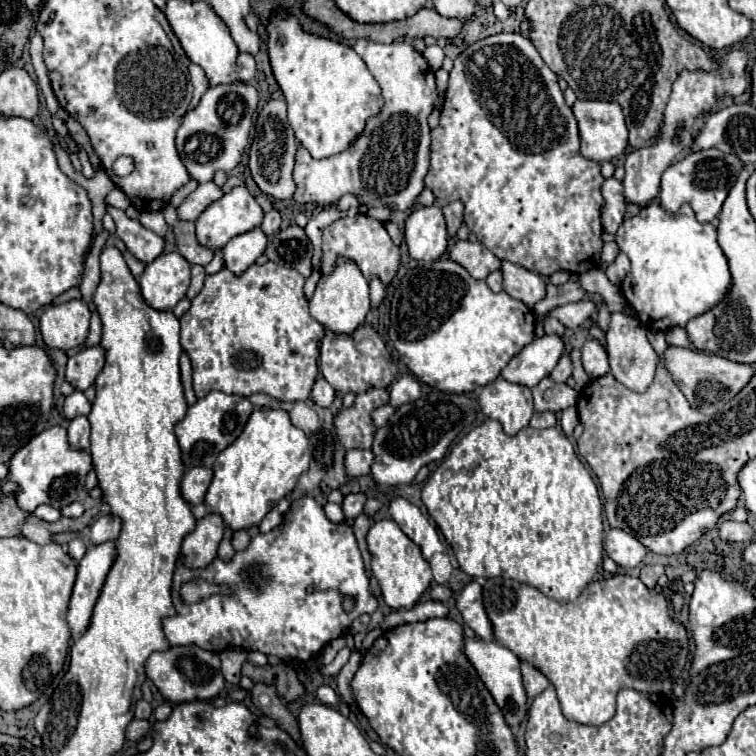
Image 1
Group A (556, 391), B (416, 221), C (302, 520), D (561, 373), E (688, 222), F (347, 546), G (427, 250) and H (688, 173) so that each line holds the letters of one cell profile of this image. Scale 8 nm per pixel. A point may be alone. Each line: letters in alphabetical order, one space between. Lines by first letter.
A
B G
C F
D
E
H

